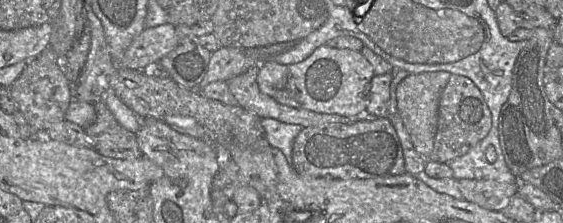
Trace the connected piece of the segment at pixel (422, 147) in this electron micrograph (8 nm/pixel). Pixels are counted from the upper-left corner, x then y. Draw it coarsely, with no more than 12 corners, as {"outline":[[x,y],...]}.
{"outline":[[409,74],[397,110],[415,150],[429,159],[438,104],[452,74]]}

